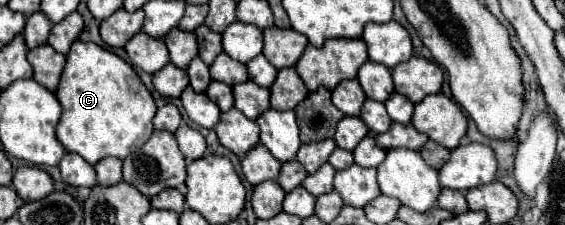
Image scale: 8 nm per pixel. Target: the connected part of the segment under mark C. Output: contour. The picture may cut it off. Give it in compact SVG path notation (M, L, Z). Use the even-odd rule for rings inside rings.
M73 42L55 94L63 106L55 134L67 152L83 156L89 164L97 164L107 156L123 160L141 148L153 132L157 108L151 92L131 64L93 42Z

